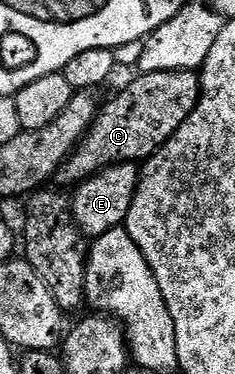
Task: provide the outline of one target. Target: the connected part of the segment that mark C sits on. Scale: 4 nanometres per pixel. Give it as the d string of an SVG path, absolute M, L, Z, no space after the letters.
M169 70L168 72L152 72L151 74L139 73L111 102L103 101L94 123L90 130L78 143L77 148L66 157L65 162L56 173L56 182L62 188L74 188L89 178L108 169L110 166L118 166L122 162L141 164L147 158L151 158L169 138L188 120L188 116L196 108L200 97L200 78L192 70Z

